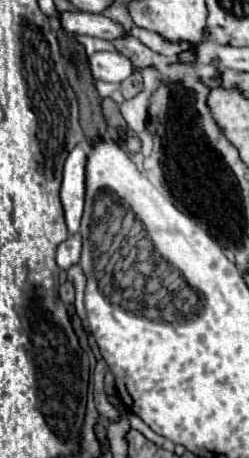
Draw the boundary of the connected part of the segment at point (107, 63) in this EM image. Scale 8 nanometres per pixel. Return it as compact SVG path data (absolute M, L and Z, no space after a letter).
M99 51L87 57L93 79L101 79L107 83L121 83L133 73L133 65L127 57L117 51Z

